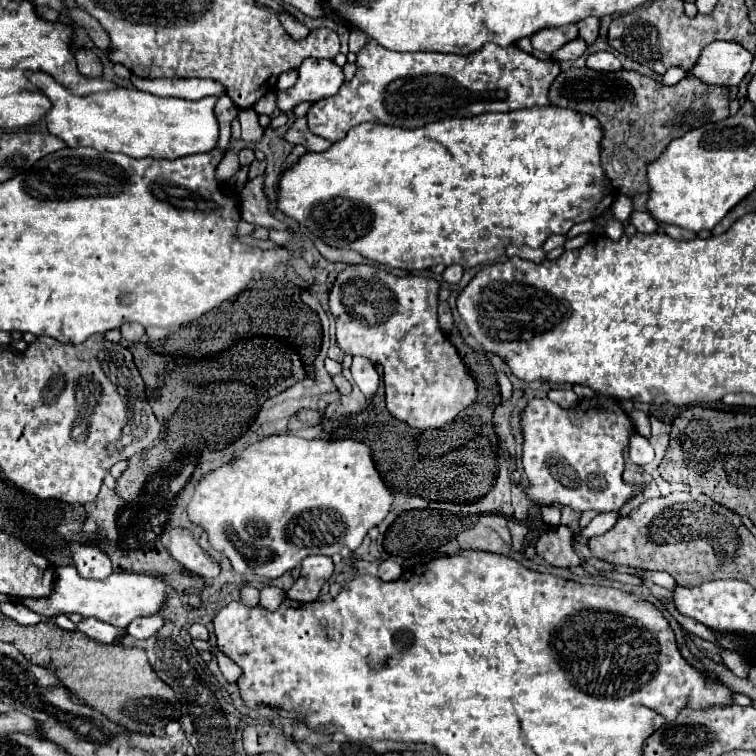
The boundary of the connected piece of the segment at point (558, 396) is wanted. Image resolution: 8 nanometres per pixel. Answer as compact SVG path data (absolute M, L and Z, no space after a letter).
M552 390L552 392L548 394L548 398L550 398L552 402L556 402L560 408L572 408L572 406L576 406L578 400L580 400L572 390Z

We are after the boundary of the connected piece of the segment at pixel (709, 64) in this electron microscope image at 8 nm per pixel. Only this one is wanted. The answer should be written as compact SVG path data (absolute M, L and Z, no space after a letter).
M716 40L708 44L696 64L688 70L688 76L698 78L706 86L738 86L748 74L754 56L736 42Z

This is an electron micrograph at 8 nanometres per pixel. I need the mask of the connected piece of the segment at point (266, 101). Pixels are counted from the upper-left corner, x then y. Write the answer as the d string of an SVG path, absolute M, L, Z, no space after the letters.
M276 90L274 92L268 92L266 96L262 96L258 102L256 102L256 112L258 114L272 114L276 110Z

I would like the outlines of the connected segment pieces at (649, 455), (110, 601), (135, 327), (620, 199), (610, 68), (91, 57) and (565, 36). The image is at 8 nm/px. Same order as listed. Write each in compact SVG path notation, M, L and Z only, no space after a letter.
M632 436L630 442L628 442L628 456L630 456L630 460L634 464L644 466L644 464L654 460L654 450L652 450L652 446L650 446L650 442L646 438Z
M58 566L54 572L56 572L56 578L54 578L52 592L48 596L44 596L44 598L20 598L20 604L34 610L42 618L78 612L84 618L94 616L102 622L116 626L116 628L126 628L134 618L156 614L166 602L166 594L164 594L166 584L162 580L156 580L154 576L130 574L130 572L116 574L114 572L106 580L96 582L96 580L82 578L74 566Z
M132 322L132 324L122 324L122 326L120 326L120 332L122 332L122 338L132 344L132 342L138 342L138 340L144 336L144 326L140 326L140 324L136 324L136 322Z
M618 194L616 200L614 200L612 210L614 210L614 214L616 214L616 218L618 218L620 222L626 222L626 220L630 218L630 212L632 212L632 202L630 202L630 198L624 196L624 194Z
M596 52L596 54L590 54L588 60L586 60L586 66L592 68L592 70L602 70L602 72L616 72L620 70L620 60L610 54L610 52Z
M82 48L76 52L76 64L78 64L80 74L84 74L88 78L102 78L100 58L90 48Z
M576 24L572 26L564 26L564 28L544 28L544 32L536 32L530 40L532 40L532 46L536 50L542 50L546 54L552 54L556 52L560 46L564 46L566 42L578 38L578 28Z

